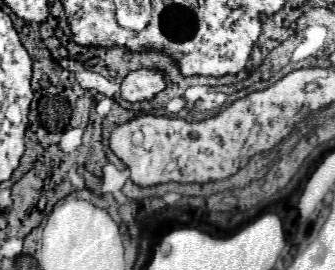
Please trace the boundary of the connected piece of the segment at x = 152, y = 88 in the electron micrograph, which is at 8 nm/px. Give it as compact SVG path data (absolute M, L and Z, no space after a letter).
M142 67L142 69L130 71L124 77L124 81L120 85L120 95L122 95L122 99L136 103L136 101L150 101L164 89L166 89L164 71Z

